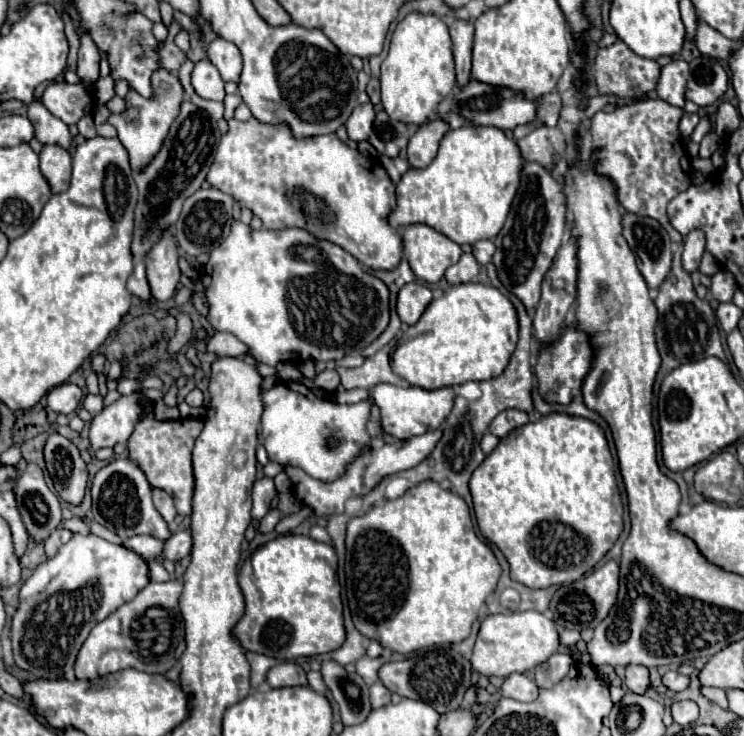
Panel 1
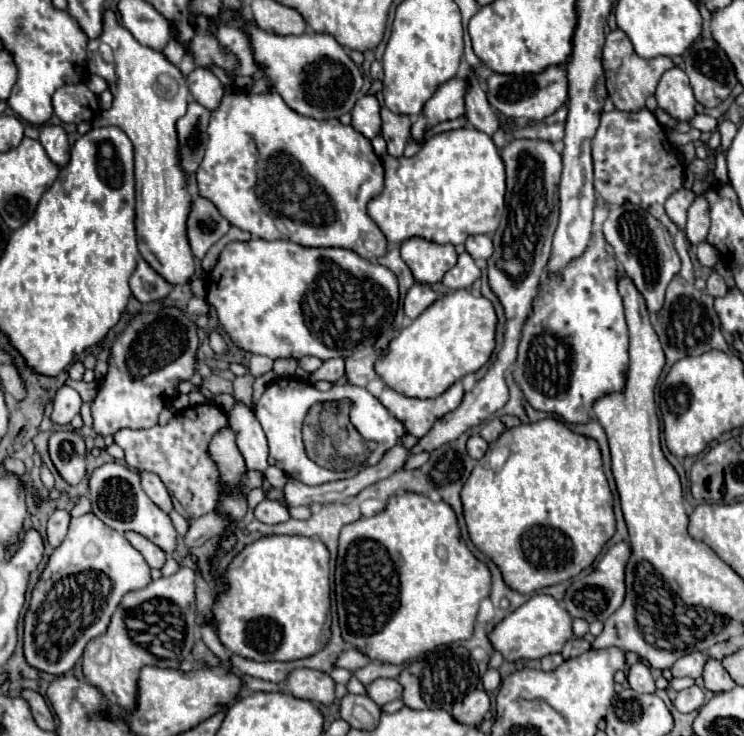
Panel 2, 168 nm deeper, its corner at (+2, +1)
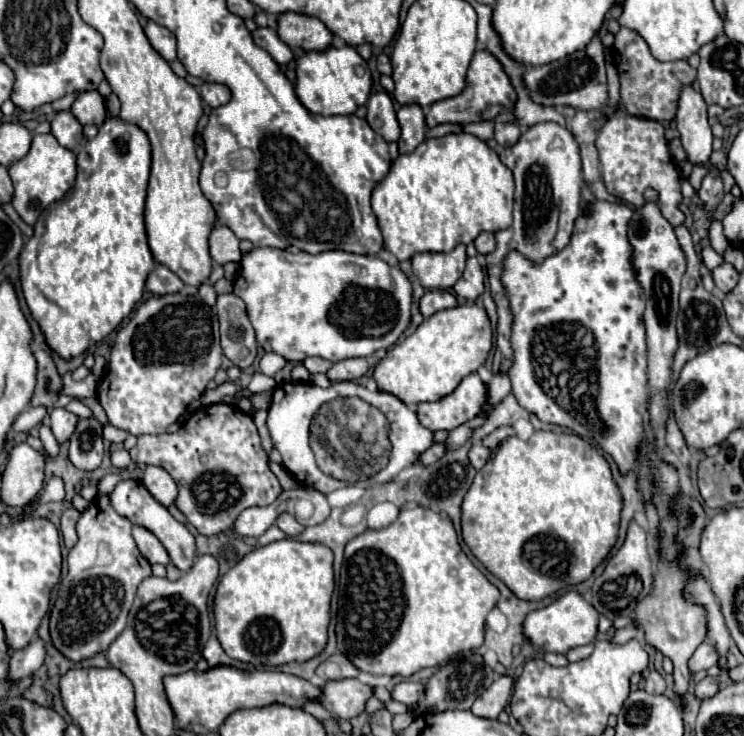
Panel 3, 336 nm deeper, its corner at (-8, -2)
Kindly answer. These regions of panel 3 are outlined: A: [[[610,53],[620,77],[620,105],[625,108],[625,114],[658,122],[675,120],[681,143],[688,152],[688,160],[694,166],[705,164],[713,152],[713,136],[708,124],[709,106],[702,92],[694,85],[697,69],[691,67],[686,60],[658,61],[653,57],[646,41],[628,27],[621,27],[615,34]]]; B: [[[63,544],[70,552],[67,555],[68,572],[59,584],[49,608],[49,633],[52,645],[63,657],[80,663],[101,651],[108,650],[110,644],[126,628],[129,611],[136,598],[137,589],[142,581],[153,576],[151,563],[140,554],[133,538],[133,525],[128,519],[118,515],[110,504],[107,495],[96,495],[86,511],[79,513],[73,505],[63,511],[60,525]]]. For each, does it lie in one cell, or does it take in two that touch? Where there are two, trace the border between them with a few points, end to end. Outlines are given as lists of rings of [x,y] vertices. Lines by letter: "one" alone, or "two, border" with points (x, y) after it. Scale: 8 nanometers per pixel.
A: two, border (693, 84), (686, 84), (678, 92), (675, 119)
B: two, border (81, 513), (74, 528), (77, 541), (71, 549)

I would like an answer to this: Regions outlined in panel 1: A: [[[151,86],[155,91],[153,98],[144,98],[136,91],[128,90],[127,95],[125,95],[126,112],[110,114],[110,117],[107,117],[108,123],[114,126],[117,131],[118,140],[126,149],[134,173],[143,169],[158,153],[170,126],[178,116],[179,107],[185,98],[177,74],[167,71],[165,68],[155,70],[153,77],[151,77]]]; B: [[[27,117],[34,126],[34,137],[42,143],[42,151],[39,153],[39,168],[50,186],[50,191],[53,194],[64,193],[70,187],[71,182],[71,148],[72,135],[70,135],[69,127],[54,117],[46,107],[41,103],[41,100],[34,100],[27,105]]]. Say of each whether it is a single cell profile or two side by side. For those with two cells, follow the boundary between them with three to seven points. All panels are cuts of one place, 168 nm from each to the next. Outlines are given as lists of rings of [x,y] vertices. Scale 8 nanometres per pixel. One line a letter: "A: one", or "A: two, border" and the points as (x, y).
A: one
B: two, border (42, 145), (58, 144), (68, 151)

